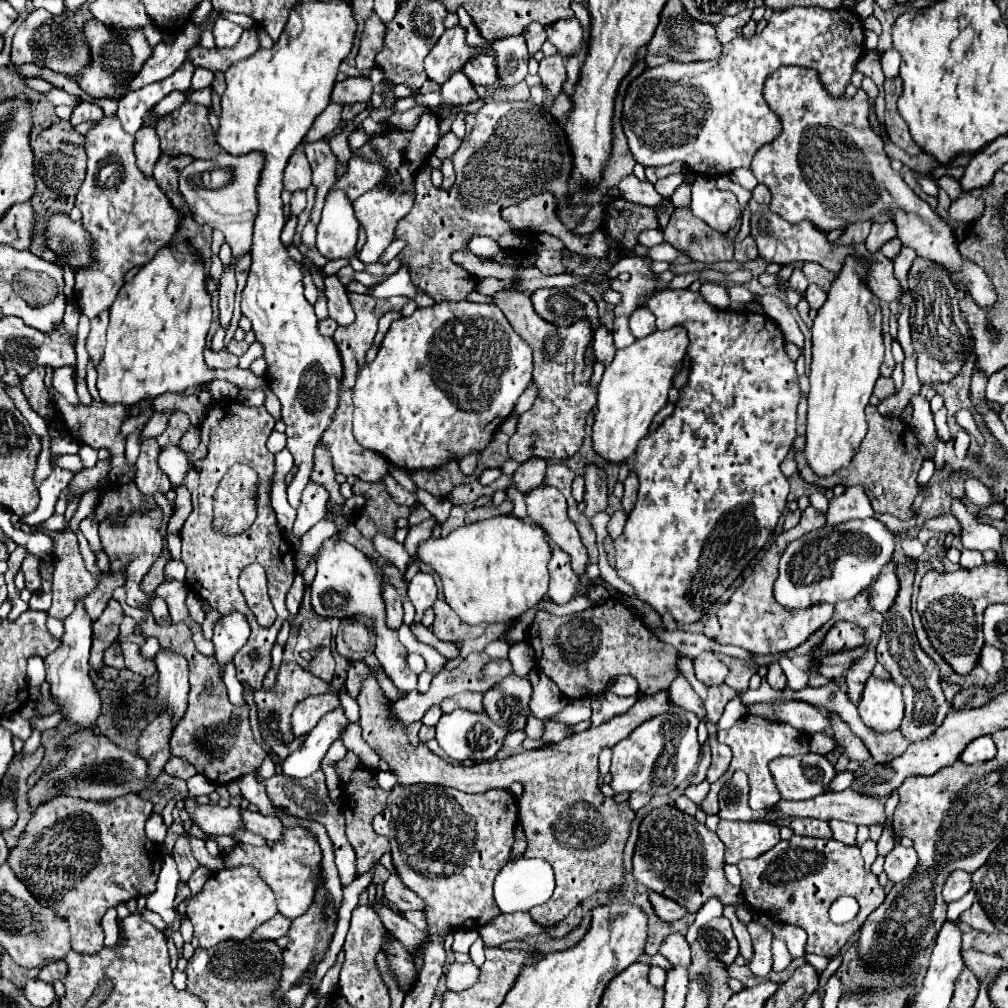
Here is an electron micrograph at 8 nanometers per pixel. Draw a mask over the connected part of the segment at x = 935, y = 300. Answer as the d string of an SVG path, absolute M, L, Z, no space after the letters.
M914 259L908 273L910 287L910 327L916 355L917 375L922 384L948 382L964 365L968 355L968 325L958 309L958 291L948 279L948 271L928 263L928 259Z

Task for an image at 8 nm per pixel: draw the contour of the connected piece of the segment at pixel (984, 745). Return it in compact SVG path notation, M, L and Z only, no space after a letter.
M978 737L966 745L966 749L960 753L960 761L970 765L976 761L988 761L996 755L996 745L992 743L992 737Z

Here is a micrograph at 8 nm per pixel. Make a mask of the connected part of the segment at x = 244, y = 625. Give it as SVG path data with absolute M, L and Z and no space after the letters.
M228 613L214 625L214 645L216 645L216 659L220 667L224 667L234 653L248 641L250 625L242 613Z

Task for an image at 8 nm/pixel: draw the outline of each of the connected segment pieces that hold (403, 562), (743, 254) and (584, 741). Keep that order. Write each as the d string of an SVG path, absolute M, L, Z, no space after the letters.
M379 533L373 539L376 551L398 567L400 574L405 575L408 569L410 556L404 546L392 538L388 538Z
M746 237L744 241L736 243L736 249L734 249L734 259L738 263L746 263L750 259L756 259L758 257L758 251L756 251L756 243L752 237Z
M374 671L362 679L356 701L360 705L362 737L388 761L390 771L398 777L398 785L428 783L452 787L464 793L486 793L488 789L506 789L516 781L522 783L524 793L518 801L518 815L528 837L528 849L524 855L546 859L556 873L556 889L550 901L530 911L538 923L560 923L570 909L586 897L624 883L622 853L636 811L628 801L616 803L602 795L598 789L598 755L604 747L614 747L620 739L628 737L628 733L646 719L666 713L670 709L666 691L644 695L628 713L584 733L574 733L562 743L552 743L536 751L522 751L508 759L492 759L470 767L456 767L440 759L422 743L412 745L406 735L408 725L400 723L390 713L392 701L384 695Z

